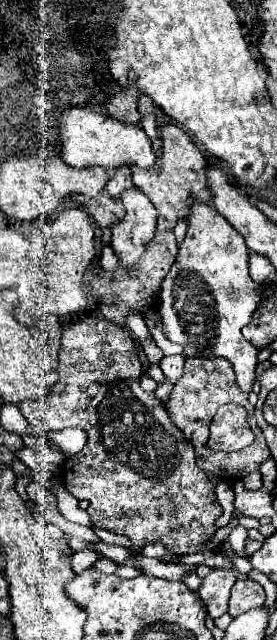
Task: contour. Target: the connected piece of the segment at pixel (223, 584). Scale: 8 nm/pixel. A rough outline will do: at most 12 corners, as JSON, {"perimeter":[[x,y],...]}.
{"perimeter":[[213,570],[199,594],[211,618],[227,612],[231,570]]}

